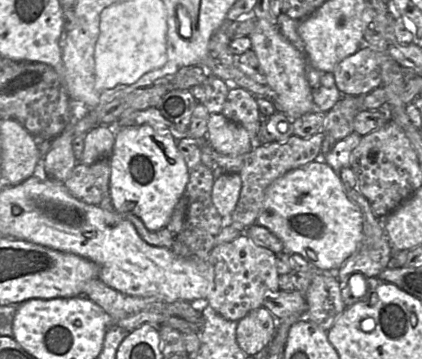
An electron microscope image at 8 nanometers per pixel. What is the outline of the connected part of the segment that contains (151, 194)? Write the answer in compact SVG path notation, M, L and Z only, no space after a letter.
M148 124L118 127L110 155L110 195L115 210L139 217L146 228L157 231L167 226L178 202L184 197L189 169L171 134L163 134Z

